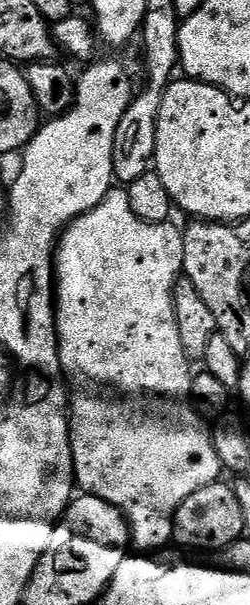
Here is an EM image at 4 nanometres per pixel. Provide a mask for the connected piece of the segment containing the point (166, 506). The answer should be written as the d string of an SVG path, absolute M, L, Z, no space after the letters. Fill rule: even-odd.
M113 188L92 210L68 222L67 229L59 235L53 259L53 282L55 292L55 335L59 337L59 359L63 365L64 379L69 383L69 421L71 424L71 451L75 465L75 484L83 494L91 494L95 498L113 504L131 528L131 542L139 552L159 552L163 545L172 541L175 533L175 513L177 508L197 488L205 488L209 484L220 481L224 473L219 463L217 452L213 448L211 431L208 423L201 417L190 401L184 400L191 392L193 377L192 363L185 348L181 348L181 332L177 332L177 316L173 308L173 292L175 284L183 274L183 230L175 227L174 221L149 224L141 220L129 208L129 196L126 189Z

